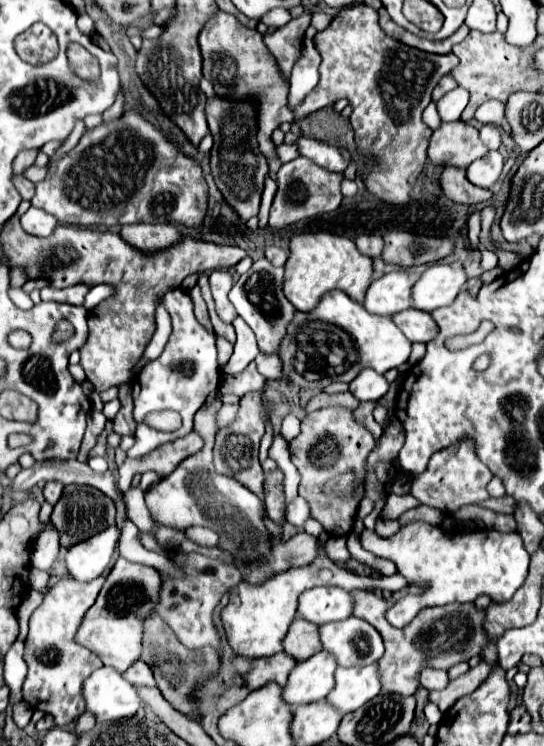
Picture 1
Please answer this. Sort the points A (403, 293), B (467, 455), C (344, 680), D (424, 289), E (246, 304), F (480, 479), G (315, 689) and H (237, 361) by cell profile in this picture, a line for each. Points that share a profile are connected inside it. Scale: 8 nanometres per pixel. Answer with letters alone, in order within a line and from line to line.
A
B F
C
D
E
G
H

